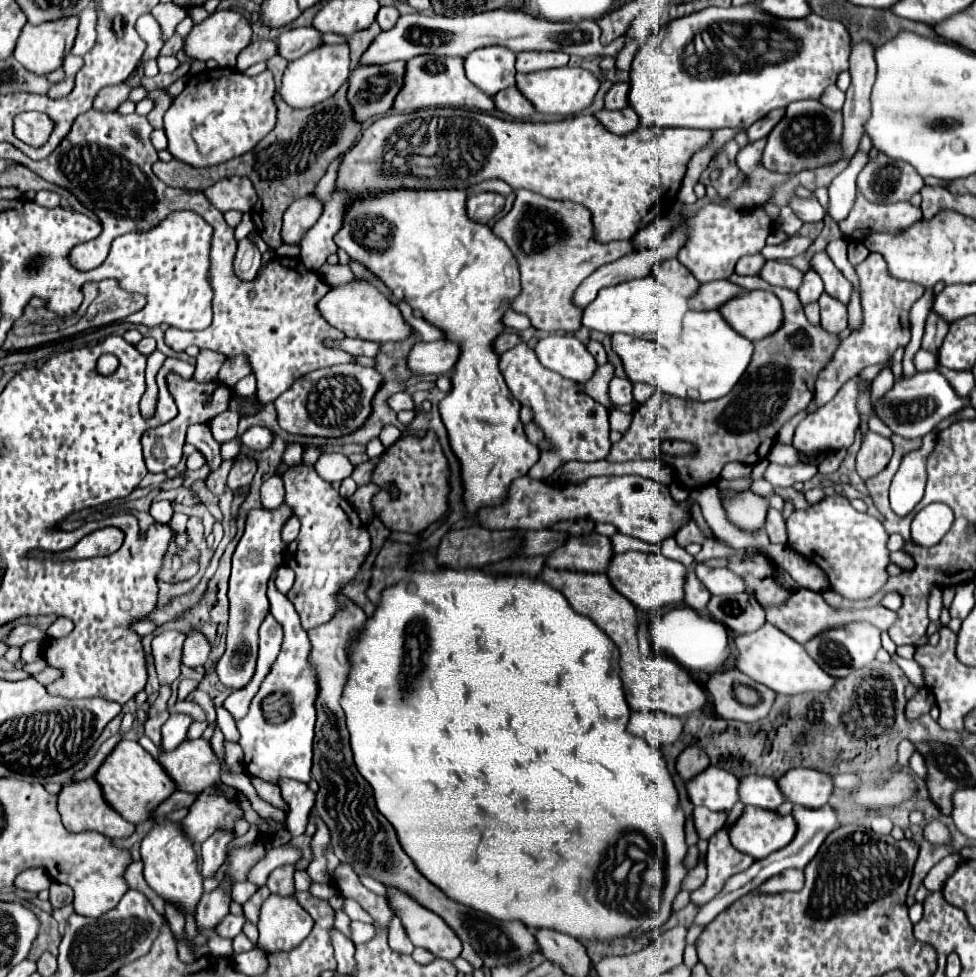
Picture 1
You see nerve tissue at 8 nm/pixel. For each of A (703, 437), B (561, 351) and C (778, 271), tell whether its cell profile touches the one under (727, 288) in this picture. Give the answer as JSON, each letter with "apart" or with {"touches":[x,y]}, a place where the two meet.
{"A":{"touches":[737,284]},"B":"apart","C":"apart"}

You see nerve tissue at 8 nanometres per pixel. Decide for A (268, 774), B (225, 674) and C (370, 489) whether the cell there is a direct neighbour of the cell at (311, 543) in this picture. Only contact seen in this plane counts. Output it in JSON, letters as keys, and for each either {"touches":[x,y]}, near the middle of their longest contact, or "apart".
{"A":{"touches":[296,611]},"B":{"touches":[290,507]},"C":{"touches":[356,512]}}

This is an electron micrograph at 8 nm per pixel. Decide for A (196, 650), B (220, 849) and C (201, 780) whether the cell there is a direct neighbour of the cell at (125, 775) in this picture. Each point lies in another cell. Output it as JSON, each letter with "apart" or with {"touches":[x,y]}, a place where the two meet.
{"A":"apart","B":"apart","C":{"touches":[167,773]}}

